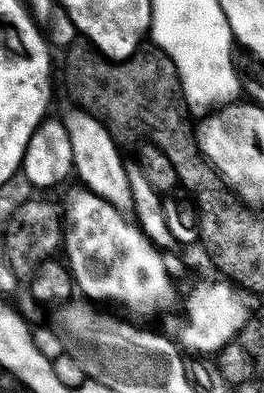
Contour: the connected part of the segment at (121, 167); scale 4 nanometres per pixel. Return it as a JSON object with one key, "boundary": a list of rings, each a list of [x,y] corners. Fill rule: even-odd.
{"boundary":[[[74,111],[70,118],[65,118],[64,124],[72,139],[74,173],[86,184],[83,186],[89,192],[100,195],[100,199],[112,203],[117,209],[133,210],[134,199],[132,187],[129,185],[129,168],[127,163],[122,162],[123,150],[106,125],[81,111]]]}

